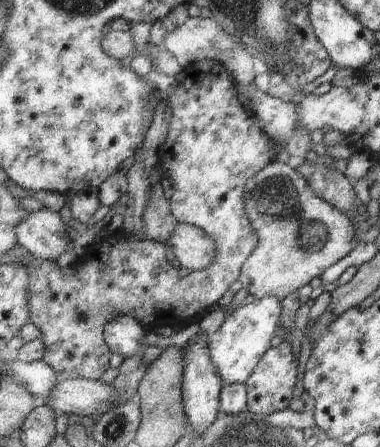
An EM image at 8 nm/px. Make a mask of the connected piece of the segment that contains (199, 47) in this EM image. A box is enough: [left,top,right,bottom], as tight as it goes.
[163,17,259,108]

